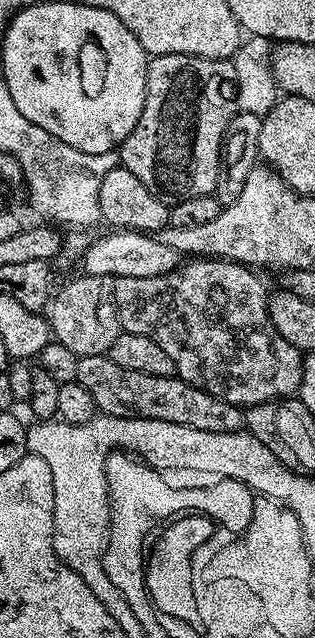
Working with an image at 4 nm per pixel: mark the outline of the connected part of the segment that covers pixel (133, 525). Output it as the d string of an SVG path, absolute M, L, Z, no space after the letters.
M115 451L106 459L105 480L109 484L110 494L110 540L102 557L104 570L108 573L108 580L112 581L128 601L132 612L137 615L142 613L148 619L158 616L147 592L146 546L144 550L148 532L154 522L192 513L211 518L238 536L242 531L236 526L236 490L242 488L249 494L248 498L256 497L242 481L231 478L213 481L210 486L192 488L174 488L163 478L165 477L161 471L152 469L145 461L128 452Z

